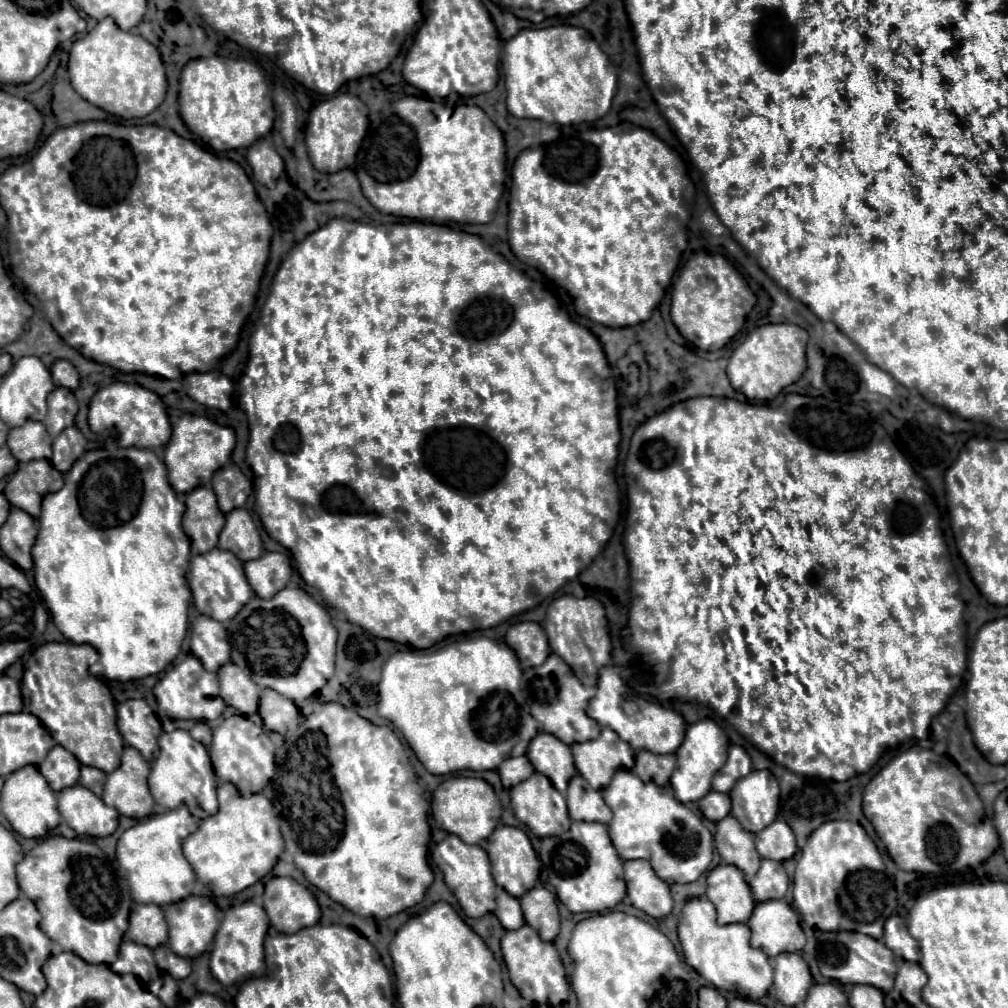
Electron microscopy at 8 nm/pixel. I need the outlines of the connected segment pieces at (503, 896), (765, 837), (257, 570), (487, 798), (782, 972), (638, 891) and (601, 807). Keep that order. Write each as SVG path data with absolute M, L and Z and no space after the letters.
M498 888L498 896L496 896L496 916L500 920L500 924L506 930L516 930L520 926L524 926L524 916L522 916L522 908L518 898L508 896L508 892L504 892L502 888Z
M772 822L768 828L760 830L754 838L756 850L762 858L784 862L794 856L796 852L796 838L792 828L786 822Z
M266 552L264 556L250 560L244 564L244 570L256 596L264 600L270 600L280 588L284 588L292 574L290 558L280 552Z
M450 778L444 780L432 794L432 816L436 824L446 832L456 834L466 844L478 844L486 840L500 822L500 814L502 808L492 786L480 778Z
M798 952L774 958L774 992L784 1006L800 1006L812 984L810 968Z
M648 860L624 862L624 880L631 904L652 918L664 918L672 912L670 888L660 880Z
M576 774L568 784L568 812L572 820L608 824L612 820L612 810L604 804L602 794L594 790L580 774Z

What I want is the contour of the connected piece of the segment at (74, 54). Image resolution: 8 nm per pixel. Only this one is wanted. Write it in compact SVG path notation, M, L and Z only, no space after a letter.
M104 18L86 36L72 44L68 60L72 88L90 104L122 118L144 118L166 96L166 74L156 46L138 34L120 30L112 18Z

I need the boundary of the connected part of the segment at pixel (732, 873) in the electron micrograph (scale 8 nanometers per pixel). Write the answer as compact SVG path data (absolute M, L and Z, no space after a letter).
M720 864L708 874L706 896L718 910L718 922L746 922L754 908L754 898L744 874L730 864Z

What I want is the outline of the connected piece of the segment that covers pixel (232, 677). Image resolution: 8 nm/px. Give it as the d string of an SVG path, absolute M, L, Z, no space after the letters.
M232 662L224 664L224 668L220 668L218 674L220 674L220 698L244 716L256 714L260 690L250 680L250 676Z

